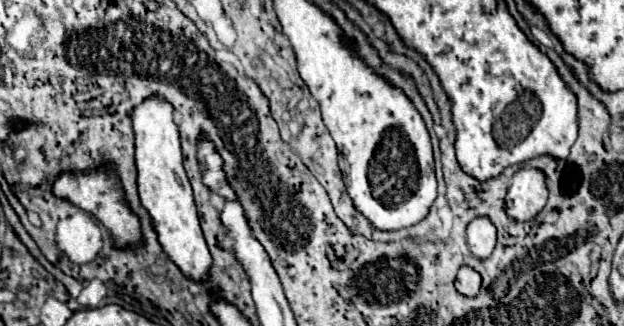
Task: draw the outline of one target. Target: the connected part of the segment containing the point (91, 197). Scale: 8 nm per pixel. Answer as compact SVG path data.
M94 170L90 174L62 174L54 184L54 194L64 196L74 206L94 214L112 232L112 238L114 238L116 246L122 248L122 246L128 246L128 244L138 244L142 240L142 236L140 236L138 218L126 206L122 188L112 188L114 182L116 182L114 174L106 172L106 170Z

